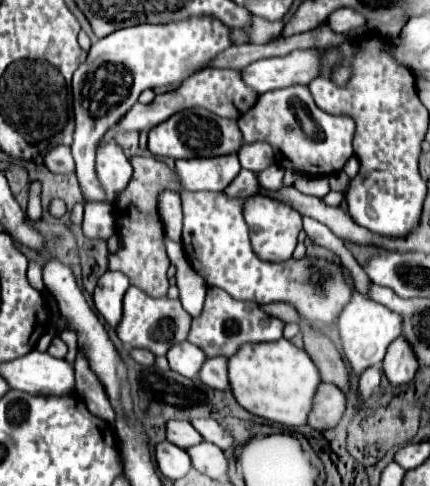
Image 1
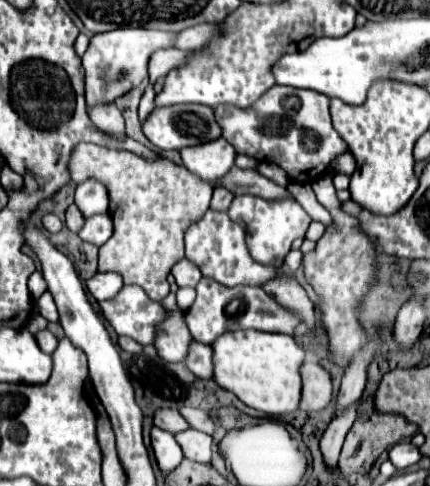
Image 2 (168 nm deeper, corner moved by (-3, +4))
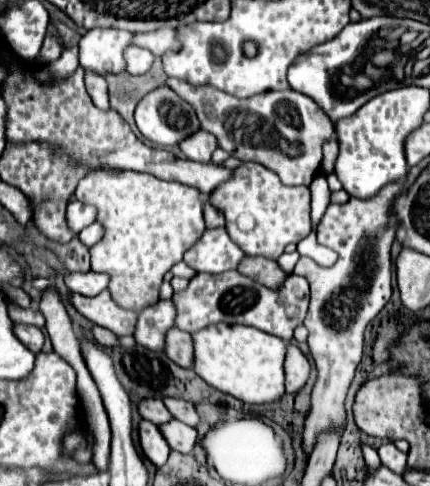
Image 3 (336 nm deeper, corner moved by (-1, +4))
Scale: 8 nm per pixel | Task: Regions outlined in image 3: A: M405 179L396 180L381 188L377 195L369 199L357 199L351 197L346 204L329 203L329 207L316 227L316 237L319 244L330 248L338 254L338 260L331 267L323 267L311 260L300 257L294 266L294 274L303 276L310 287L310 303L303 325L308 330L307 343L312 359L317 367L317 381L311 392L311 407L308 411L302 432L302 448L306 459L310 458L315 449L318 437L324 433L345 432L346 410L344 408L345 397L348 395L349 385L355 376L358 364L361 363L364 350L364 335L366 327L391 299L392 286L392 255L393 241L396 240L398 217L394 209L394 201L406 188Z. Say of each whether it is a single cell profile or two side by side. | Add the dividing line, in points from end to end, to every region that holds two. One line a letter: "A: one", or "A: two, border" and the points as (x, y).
A: one

